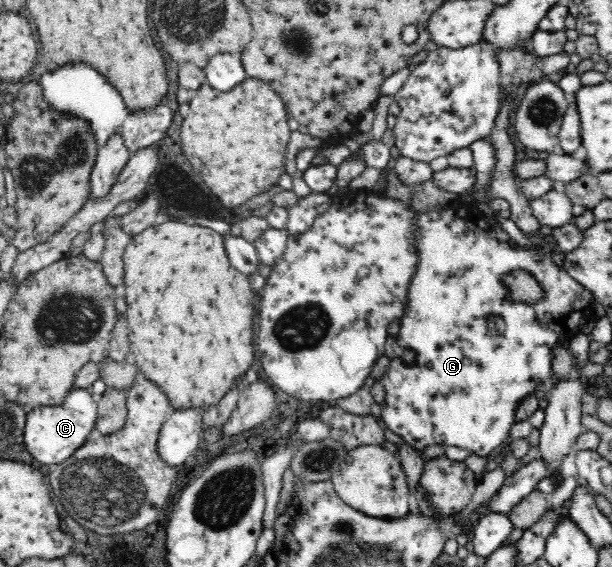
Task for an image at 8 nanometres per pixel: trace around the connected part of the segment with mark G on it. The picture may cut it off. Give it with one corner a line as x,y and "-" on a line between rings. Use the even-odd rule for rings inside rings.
450,206
443,208
443,210
431,210
431,212
419,213
413,231
415,235
415,247
417,247
417,258
418,263
413,273
409,285
409,292
407,293
407,312
403,314
401,318
401,324
399,330
399,338
396,342
401,348
407,348
415,354
415,360
413,362
405,362
401,357
395,357
390,359
389,366
385,371
385,374
381,378
385,389
385,397
381,406
381,419
384,425
387,424
395,434
402,437
405,443
411,445
414,449
418,449
423,452
427,446
431,444
442,444
446,446
459,446
463,450
469,451
472,455
487,457
491,452
494,451
509,435
509,430
515,421
515,411
519,402
529,394
534,394
535,388
549,376
552,371
552,360
551,352
555,348
555,330
557,326
561,328
561,322
569,316
569,312
575,309
575,314
579,314
579,320
575,322
575,326
579,322
583,322
585,316
592,314
593,307
592,303
595,298
591,291
587,290
582,284
579,284
573,277
568,275
568,272
557,266
552,260
552,254
554,251
561,251
568,253
569,251
576,250
582,242
583,231
579,230
575,226
575,223
565,224
557,228
553,228
553,232
550,235
555,239
557,243
557,249
542,253
540,250
544,248
545,242
542,242
540,246
533,246
531,250
524,250
521,246
513,246
513,242
501,242
501,238
495,238
493,234
485,234
485,230
473,228
471,232
471,226
473,221
470,217
461,218
459,214
-
513,270
527,270
530,275
535,278
539,283
544,297
536,300
535,304
529,304
528,302
515,301
511,299
509,295
509,289
507,285
503,283
503,277
507,276
509,272

